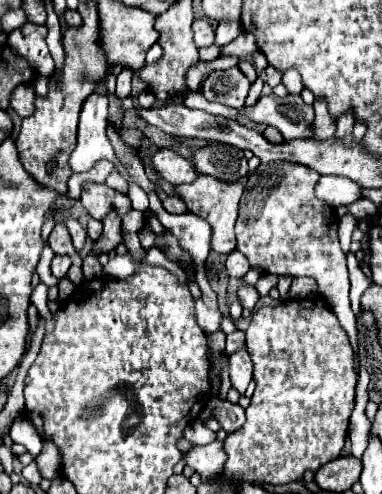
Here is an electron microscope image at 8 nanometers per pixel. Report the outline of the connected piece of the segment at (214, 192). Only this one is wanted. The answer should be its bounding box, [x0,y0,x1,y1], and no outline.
[174,176,248,254]

